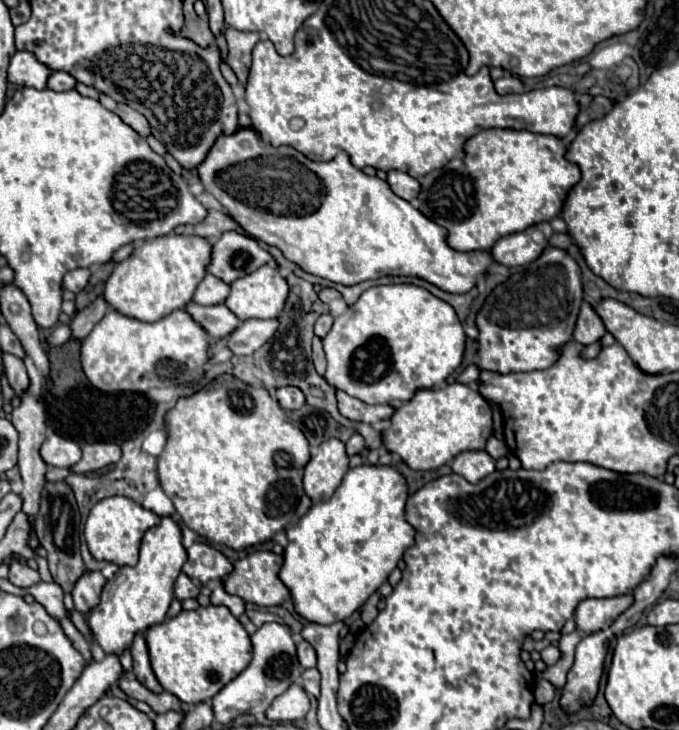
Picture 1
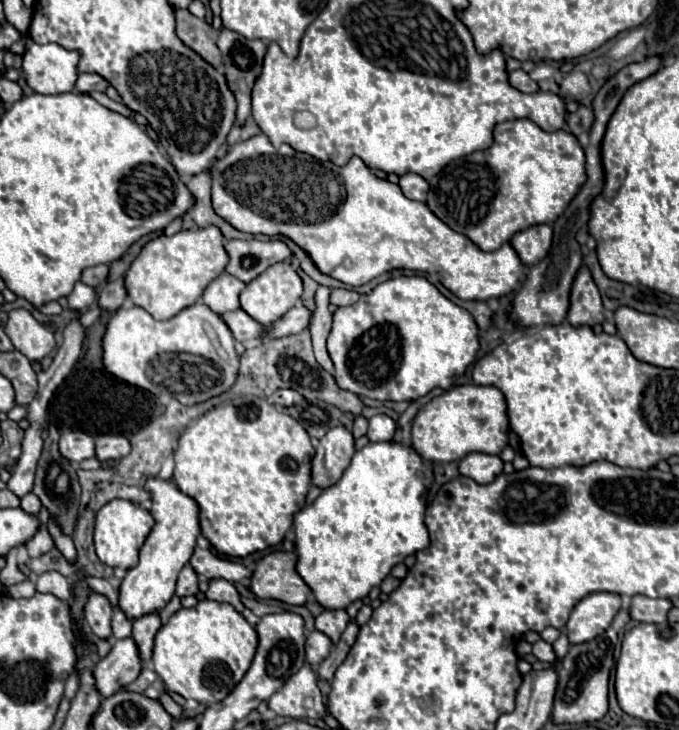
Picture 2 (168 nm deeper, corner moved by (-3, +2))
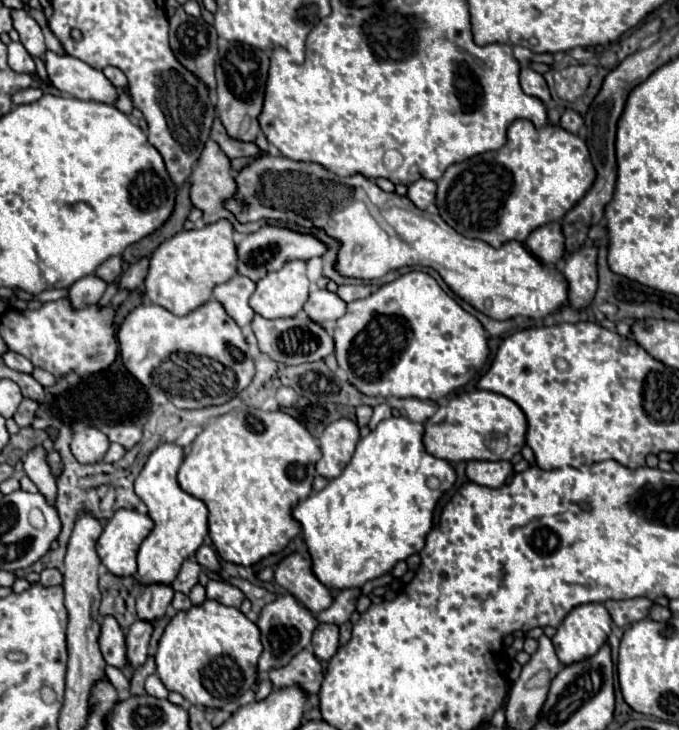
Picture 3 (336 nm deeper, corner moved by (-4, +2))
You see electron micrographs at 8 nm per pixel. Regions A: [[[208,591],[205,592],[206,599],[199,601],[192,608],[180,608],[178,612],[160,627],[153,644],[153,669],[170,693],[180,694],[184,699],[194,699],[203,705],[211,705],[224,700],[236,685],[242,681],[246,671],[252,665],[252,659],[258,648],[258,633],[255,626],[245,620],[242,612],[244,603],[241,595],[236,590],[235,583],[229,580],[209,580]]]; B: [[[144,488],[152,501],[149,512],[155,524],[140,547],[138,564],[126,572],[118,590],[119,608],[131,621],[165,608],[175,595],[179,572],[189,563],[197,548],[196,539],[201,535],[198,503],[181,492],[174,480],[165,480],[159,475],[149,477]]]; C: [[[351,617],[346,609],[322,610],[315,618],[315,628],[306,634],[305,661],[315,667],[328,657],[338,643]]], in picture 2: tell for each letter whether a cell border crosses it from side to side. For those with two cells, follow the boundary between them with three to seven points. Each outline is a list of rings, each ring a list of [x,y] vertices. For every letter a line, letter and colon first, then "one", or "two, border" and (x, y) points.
A: two, border (206, 599), (229, 603), (241, 613)
B: one
C: two, border (314, 629), (323, 631), (334, 644)

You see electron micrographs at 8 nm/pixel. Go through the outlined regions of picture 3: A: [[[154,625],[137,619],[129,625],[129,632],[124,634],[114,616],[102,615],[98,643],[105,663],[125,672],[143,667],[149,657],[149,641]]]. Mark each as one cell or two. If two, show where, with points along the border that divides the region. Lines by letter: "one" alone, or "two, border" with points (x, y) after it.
A: two, border (126, 634), (123, 640), (123, 650), (128, 669)

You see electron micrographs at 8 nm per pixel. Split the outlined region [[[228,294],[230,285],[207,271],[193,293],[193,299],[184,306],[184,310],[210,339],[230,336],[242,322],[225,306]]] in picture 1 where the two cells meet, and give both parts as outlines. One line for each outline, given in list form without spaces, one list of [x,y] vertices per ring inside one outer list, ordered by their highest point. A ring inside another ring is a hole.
[[[207,271],[193,293],[193,300],[202,306],[223,304],[228,294],[230,294],[230,285]]]
[[[192,299],[184,306],[184,310],[207,332],[210,339],[224,339],[230,336],[242,322],[225,306],[225,303],[202,306]]]

